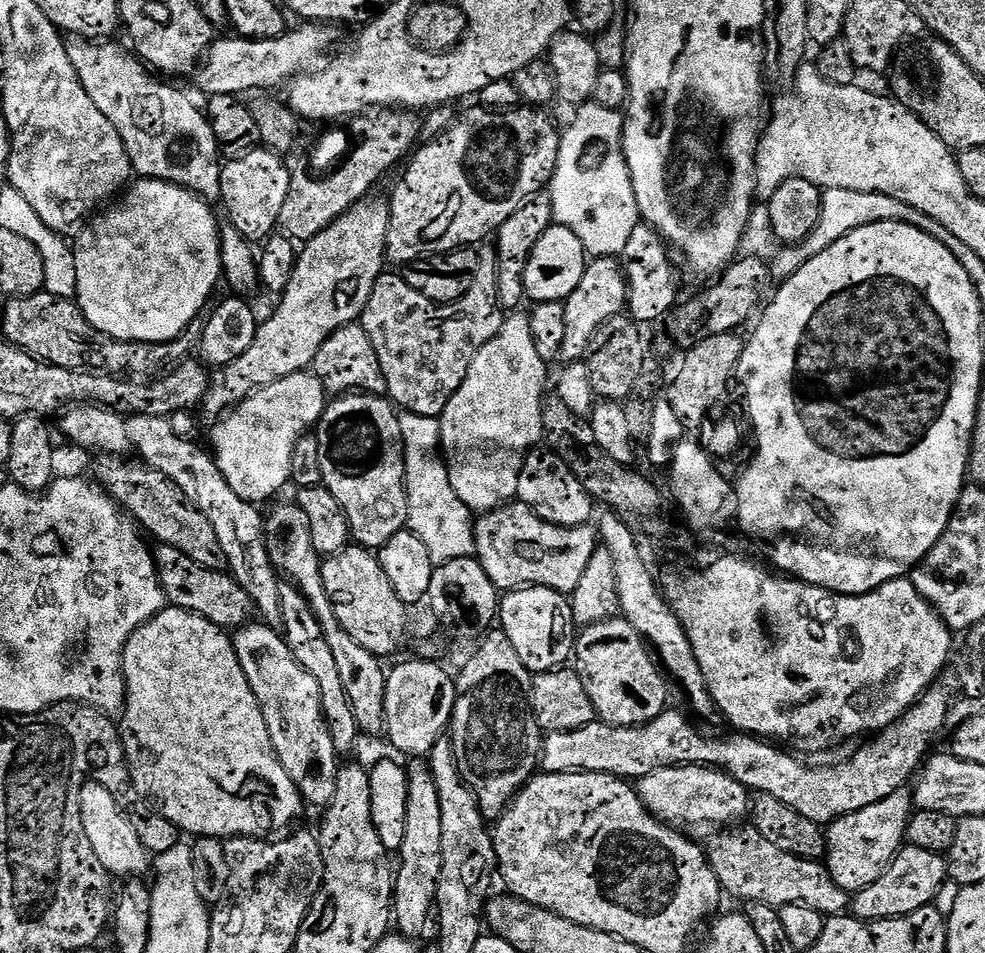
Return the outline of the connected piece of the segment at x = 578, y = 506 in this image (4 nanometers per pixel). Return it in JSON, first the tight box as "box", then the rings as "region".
{"box":[516,446,594,528],"region":[[[547,446],[529,451],[520,471],[516,495],[519,503],[530,506],[534,514],[538,514],[538,518],[563,528],[577,528],[589,523],[594,516],[594,501],[582,486],[582,482],[578,482],[570,466],[566,466],[560,455]]]}

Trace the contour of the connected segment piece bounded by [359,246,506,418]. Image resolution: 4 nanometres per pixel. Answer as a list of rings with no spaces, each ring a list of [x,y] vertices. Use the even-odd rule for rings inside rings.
[[[484,246],[479,253],[480,265],[474,286],[470,286],[468,293],[452,304],[436,304],[430,298],[418,294],[418,290],[407,284],[400,274],[381,274],[374,282],[374,290],[370,290],[370,302],[366,302],[366,310],[360,316],[359,323],[363,324],[366,334],[370,334],[370,342],[374,342],[378,362],[382,362],[382,374],[386,378],[387,399],[397,409],[438,418],[446,410],[450,398],[458,394],[458,386],[466,382],[470,362],[478,358],[478,350],[482,350],[482,346],[486,346],[486,342],[490,342],[494,334],[502,330],[506,309],[500,304],[498,296],[496,249]]]

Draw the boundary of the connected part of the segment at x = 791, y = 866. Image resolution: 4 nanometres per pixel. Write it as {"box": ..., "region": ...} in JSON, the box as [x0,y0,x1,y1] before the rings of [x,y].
{"box":[706,826,850,917],"region":[[[732,826],[713,835],[716,837],[712,845],[706,848],[708,862],[727,895],[729,892],[748,904],[765,904],[778,909],[791,904],[805,904],[823,912],[825,917],[839,916],[849,911],[850,893],[830,878],[827,867],[815,860],[803,860],[794,854],[786,854],[786,850],[778,850],[778,846],[766,842],[766,838],[762,838],[754,827],[740,827],[744,826]]]}

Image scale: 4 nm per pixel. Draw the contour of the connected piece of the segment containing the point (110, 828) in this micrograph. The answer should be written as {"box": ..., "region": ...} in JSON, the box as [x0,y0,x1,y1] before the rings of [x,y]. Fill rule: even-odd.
{"box":[79,780,152,878],"region":[[[96,780],[85,781],[82,793],[79,794],[82,826],[85,827],[86,836],[94,849],[94,854],[97,855],[109,875],[140,878],[146,875],[144,873],[147,871],[148,873],[151,871],[152,858],[131,819],[127,815],[122,815],[117,800],[119,799],[115,793],[107,790]]]}

